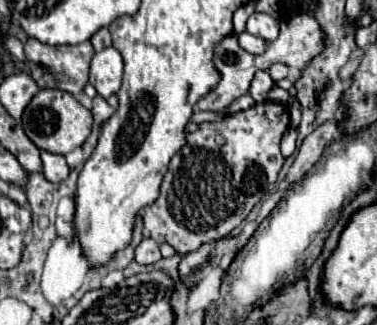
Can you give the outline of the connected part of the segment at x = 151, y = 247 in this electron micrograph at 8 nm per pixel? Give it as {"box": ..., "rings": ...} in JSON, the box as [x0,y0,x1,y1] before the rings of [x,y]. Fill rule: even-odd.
{"box":[136,239,162,265],"rings":[[[142,239],[142,243],[136,247],[136,261],[140,265],[152,265],[158,259],[162,259],[158,243],[154,239]]]}

